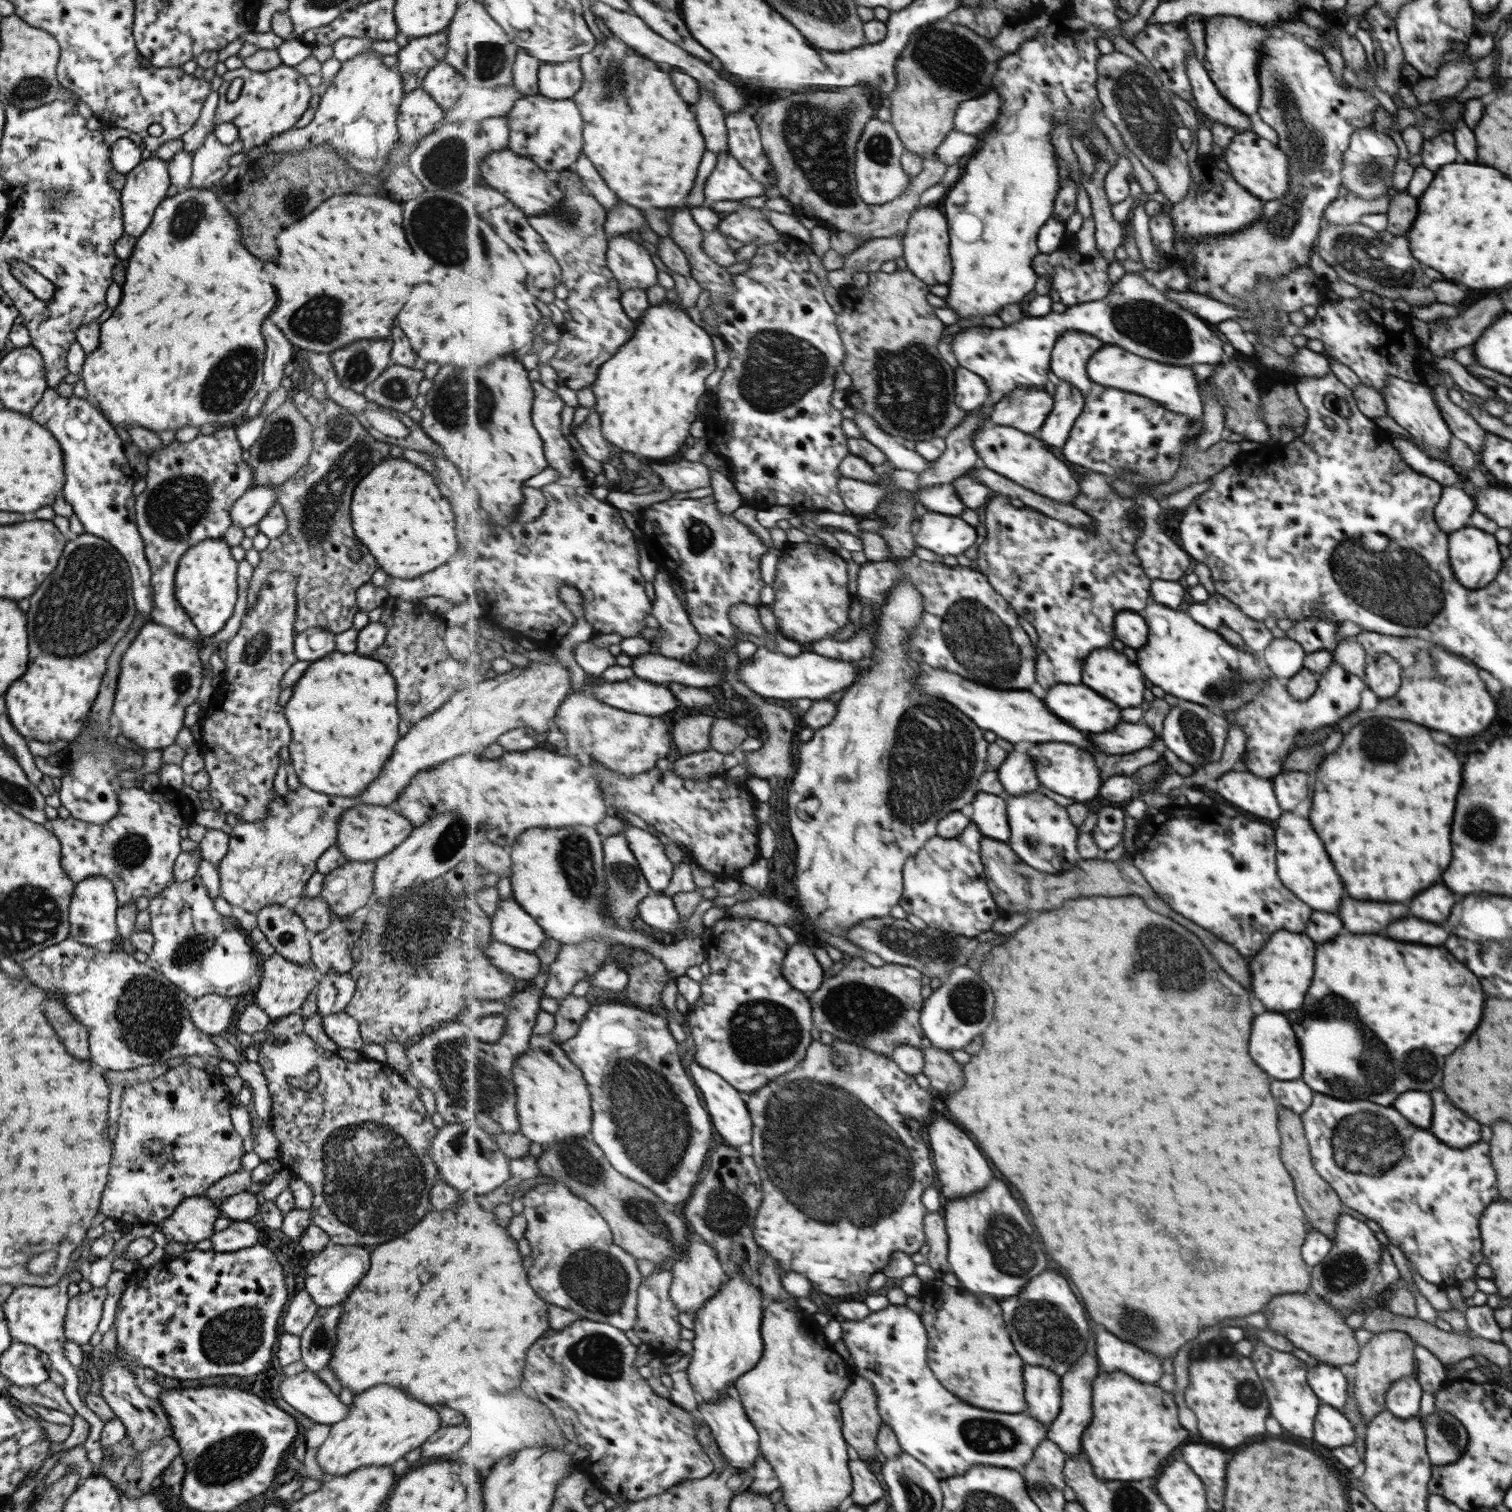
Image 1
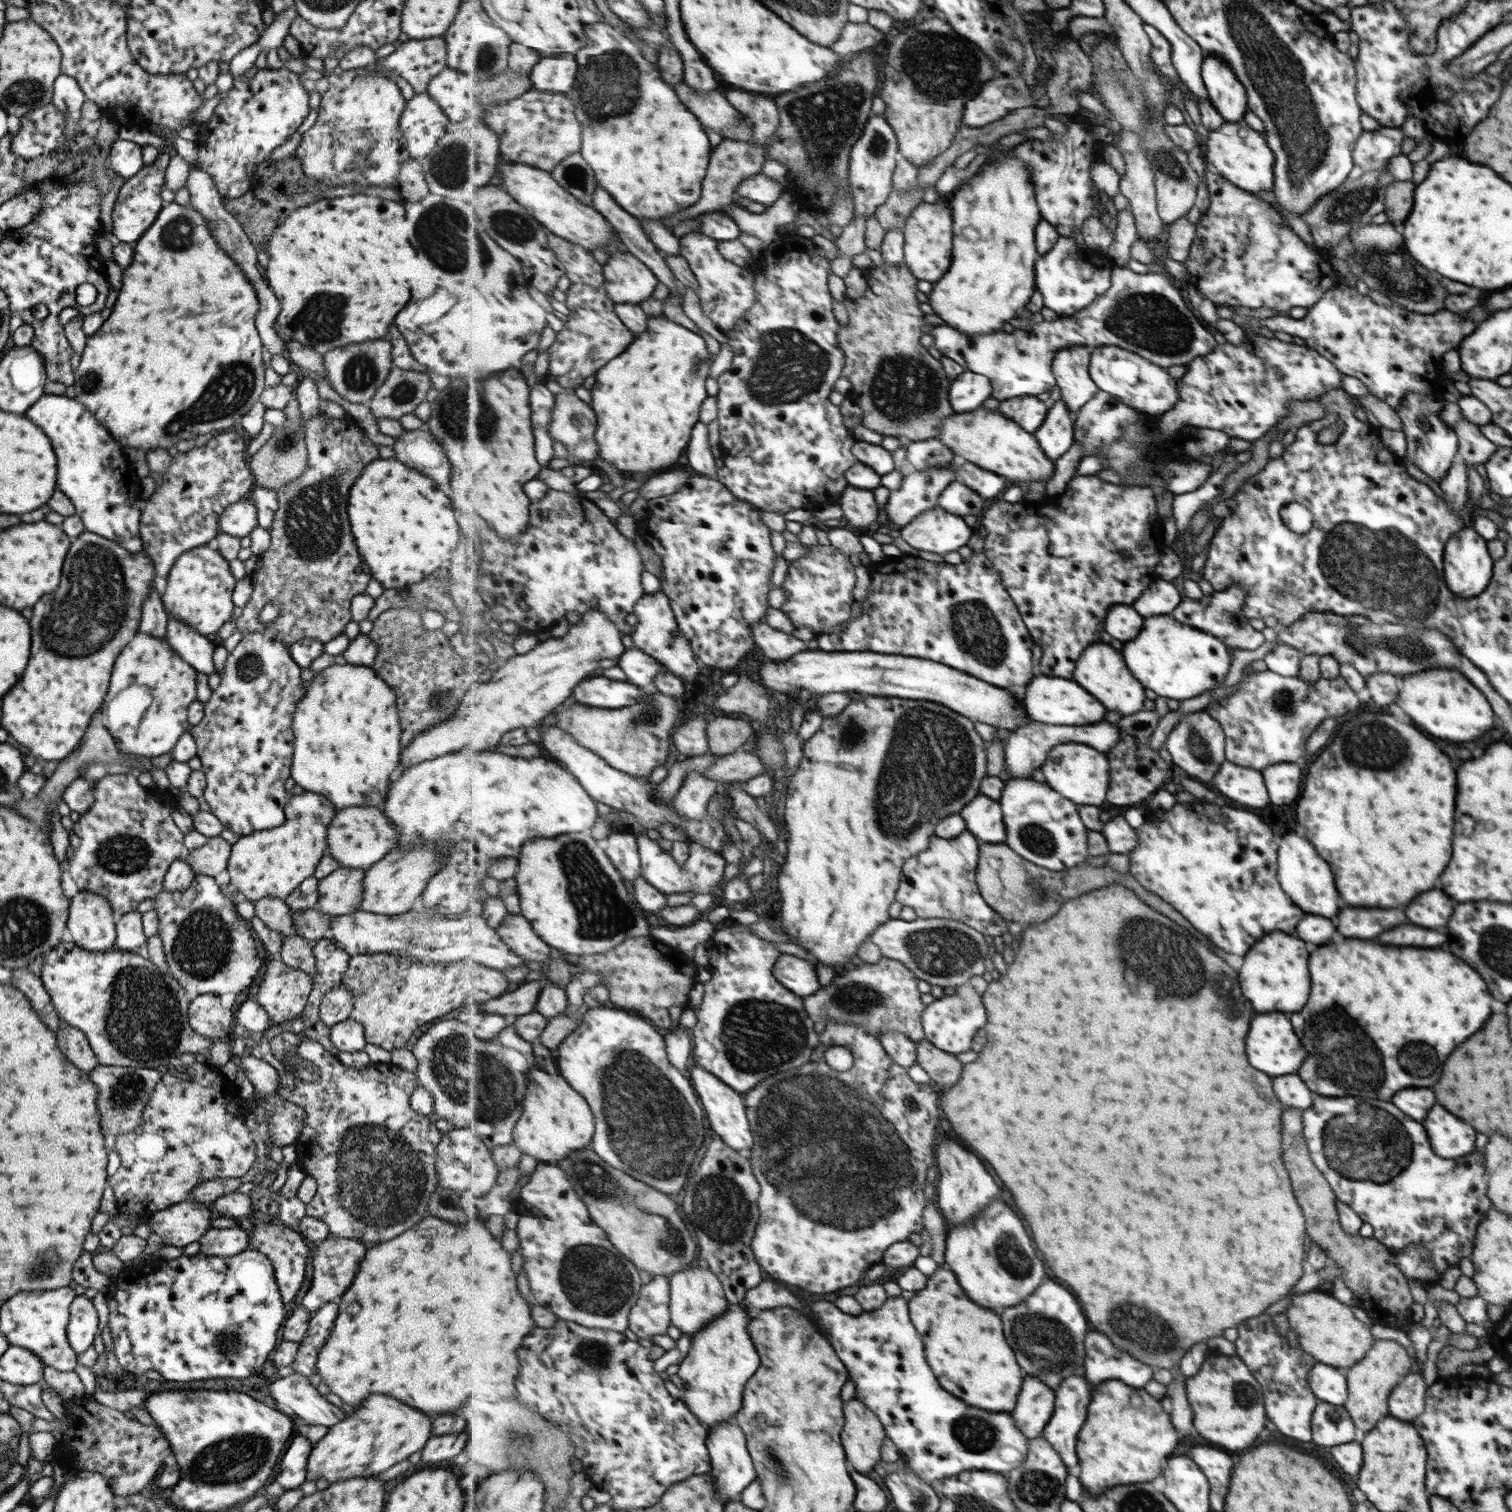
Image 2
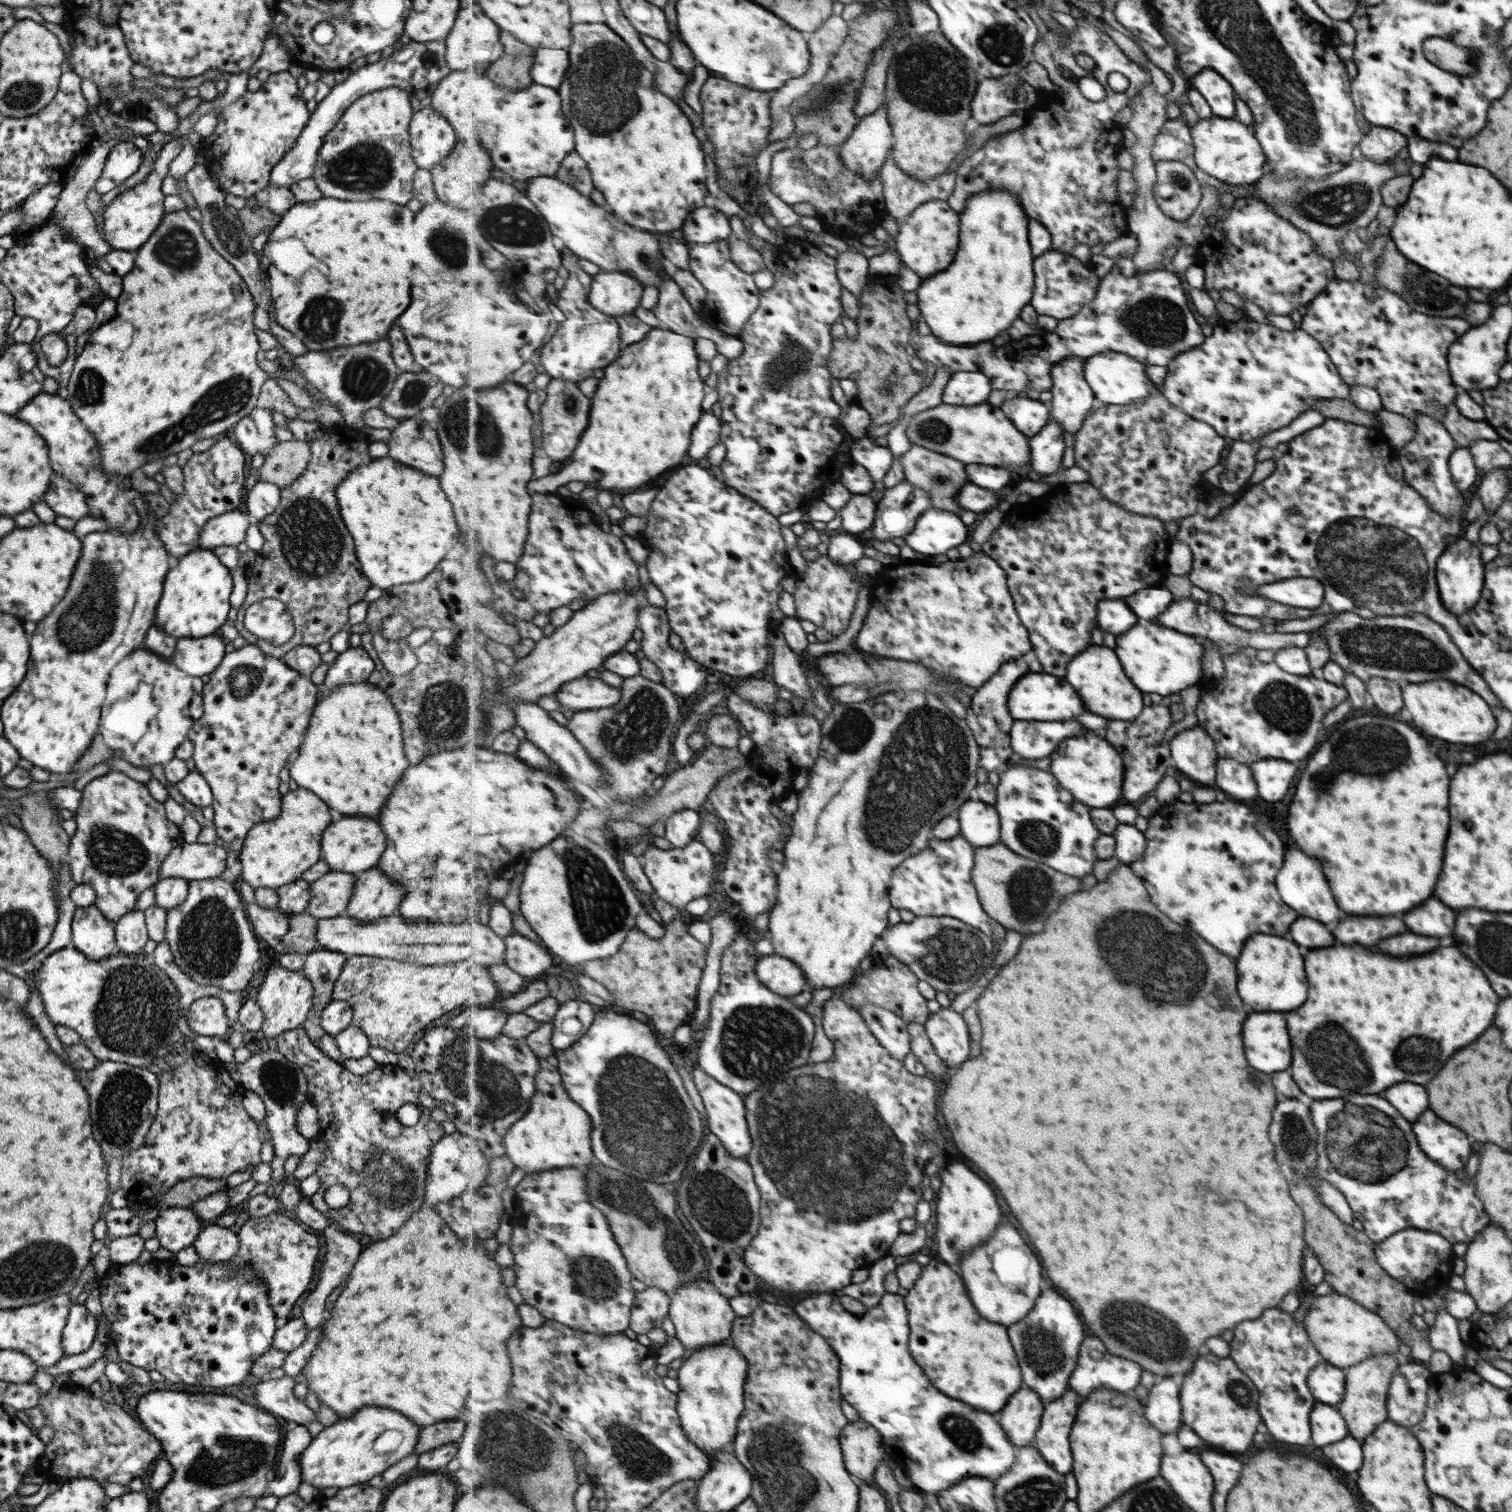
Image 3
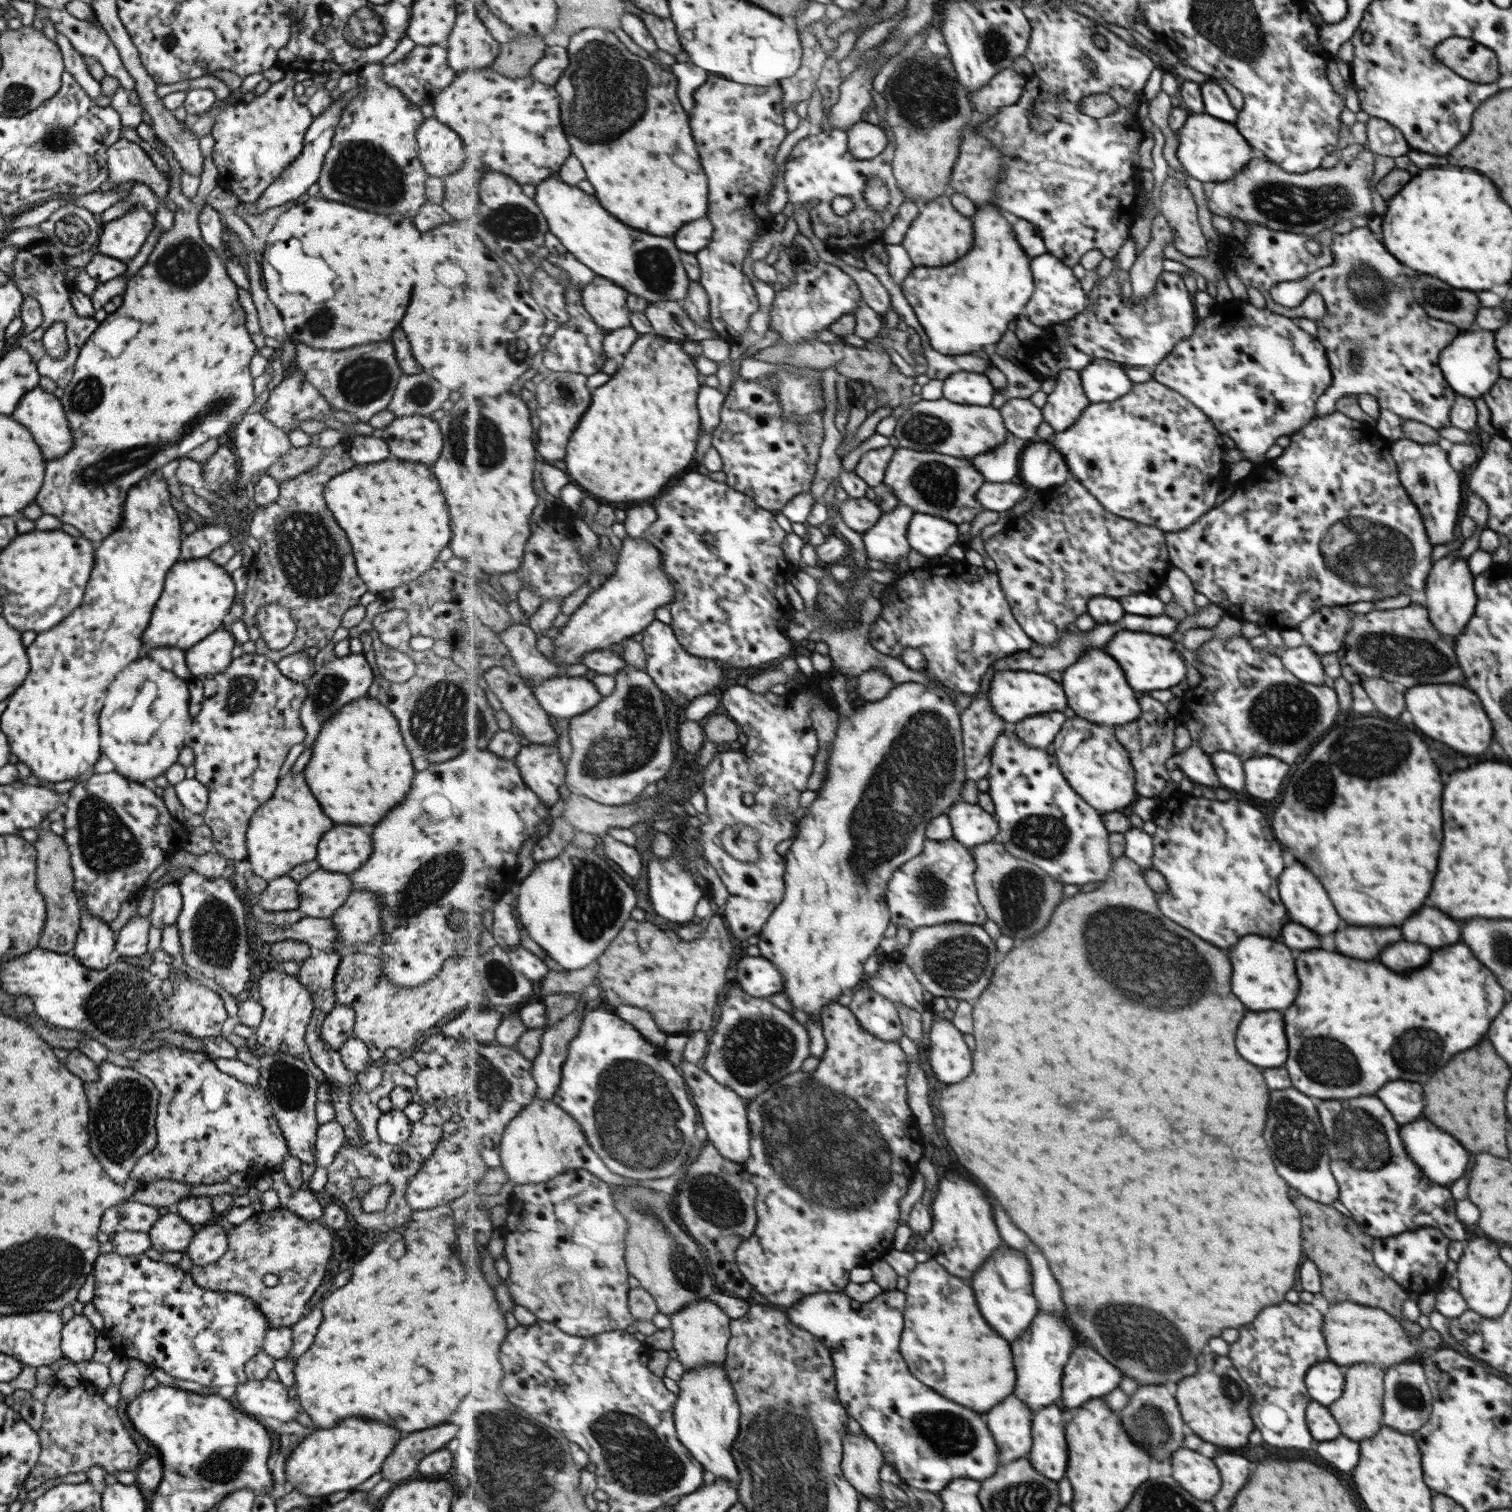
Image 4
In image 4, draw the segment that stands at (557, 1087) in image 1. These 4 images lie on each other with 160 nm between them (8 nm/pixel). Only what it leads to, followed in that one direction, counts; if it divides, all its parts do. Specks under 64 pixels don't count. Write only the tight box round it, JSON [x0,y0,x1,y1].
[500,1099,635,1187]

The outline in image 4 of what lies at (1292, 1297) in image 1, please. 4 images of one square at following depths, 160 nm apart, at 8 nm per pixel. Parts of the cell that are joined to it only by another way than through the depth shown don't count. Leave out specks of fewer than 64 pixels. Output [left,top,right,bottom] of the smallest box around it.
[1327,1301,1441,1368]

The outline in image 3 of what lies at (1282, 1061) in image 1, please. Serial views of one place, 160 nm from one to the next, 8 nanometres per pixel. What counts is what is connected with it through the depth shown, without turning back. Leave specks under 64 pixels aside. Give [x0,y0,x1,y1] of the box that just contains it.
[1243,1012,1291,1074]

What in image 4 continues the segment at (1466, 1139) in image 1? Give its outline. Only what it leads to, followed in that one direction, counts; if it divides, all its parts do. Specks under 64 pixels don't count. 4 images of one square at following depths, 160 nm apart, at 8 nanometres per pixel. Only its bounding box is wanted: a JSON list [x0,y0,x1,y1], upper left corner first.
[1399,1118,1468,1186]

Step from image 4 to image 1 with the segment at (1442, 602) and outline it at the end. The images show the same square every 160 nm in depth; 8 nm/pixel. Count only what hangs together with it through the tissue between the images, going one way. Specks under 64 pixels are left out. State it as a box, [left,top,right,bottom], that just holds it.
[1449,526,1503,590]

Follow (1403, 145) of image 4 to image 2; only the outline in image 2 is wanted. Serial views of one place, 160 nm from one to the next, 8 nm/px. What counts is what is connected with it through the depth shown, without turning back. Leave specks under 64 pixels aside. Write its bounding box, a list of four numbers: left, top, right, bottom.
[1354,127,1405,172]

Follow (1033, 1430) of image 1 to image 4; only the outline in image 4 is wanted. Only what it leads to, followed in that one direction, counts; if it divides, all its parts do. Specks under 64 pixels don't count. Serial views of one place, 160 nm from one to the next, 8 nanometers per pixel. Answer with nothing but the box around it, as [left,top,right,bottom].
[787,1290,1000,1494]

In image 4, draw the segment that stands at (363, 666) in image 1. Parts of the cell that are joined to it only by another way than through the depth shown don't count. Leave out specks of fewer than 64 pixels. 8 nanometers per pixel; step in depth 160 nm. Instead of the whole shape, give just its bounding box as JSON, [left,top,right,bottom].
[302,696,413,826]

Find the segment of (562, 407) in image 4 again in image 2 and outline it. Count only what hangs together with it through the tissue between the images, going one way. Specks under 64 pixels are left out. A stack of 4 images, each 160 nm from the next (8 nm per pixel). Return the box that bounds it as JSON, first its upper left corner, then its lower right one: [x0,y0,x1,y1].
[551,387,599,464]

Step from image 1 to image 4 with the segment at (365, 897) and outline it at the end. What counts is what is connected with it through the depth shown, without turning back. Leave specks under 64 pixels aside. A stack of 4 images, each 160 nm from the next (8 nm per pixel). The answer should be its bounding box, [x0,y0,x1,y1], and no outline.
[297,868,351,918]

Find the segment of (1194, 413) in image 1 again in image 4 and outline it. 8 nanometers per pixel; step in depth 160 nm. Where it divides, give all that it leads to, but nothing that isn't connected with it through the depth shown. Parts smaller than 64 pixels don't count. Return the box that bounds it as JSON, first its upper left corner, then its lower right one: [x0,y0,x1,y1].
[1081,359,1133,403]

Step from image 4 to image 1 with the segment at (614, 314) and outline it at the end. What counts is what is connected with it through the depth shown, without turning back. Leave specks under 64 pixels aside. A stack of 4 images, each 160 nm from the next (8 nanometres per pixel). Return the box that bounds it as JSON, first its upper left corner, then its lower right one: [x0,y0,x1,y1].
[608,233,659,292]

